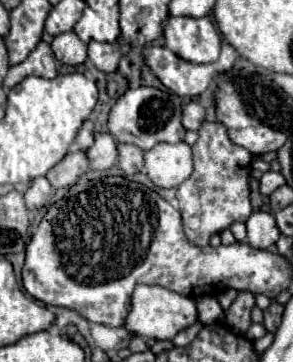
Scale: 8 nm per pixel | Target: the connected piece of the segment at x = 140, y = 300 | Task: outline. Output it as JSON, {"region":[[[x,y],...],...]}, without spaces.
{"region":[[[138,285],[132,295],[132,309],[126,317],[126,329],[140,337],[150,339],[174,339],[176,333],[184,331],[186,327],[194,325],[198,321],[198,307],[192,297],[168,291],[158,285]]]}

